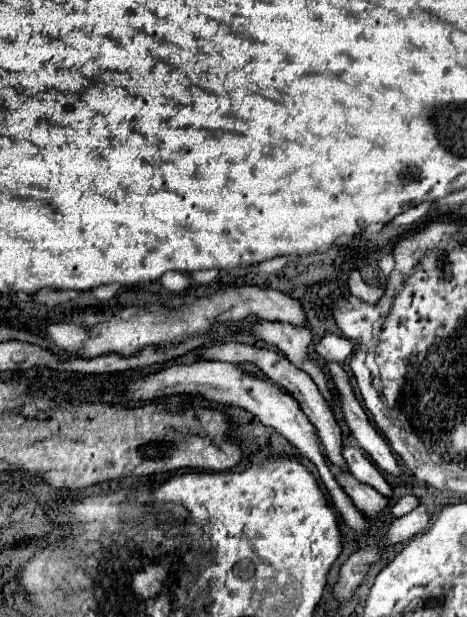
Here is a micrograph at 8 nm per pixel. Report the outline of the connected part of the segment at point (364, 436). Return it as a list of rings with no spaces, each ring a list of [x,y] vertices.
[[[326,363],[326,369],[330,373],[330,379],[336,383],[340,397],[342,397],[342,411],[344,419],[356,437],[358,445],[372,457],[372,461],[378,465],[378,469],[392,473],[392,475],[402,475],[402,469],[398,465],[396,455],[392,453],[388,441],[378,433],[378,429],[370,423],[368,415],[364,413],[362,405],[356,401],[354,391],[348,383],[348,375],[338,363]]]

